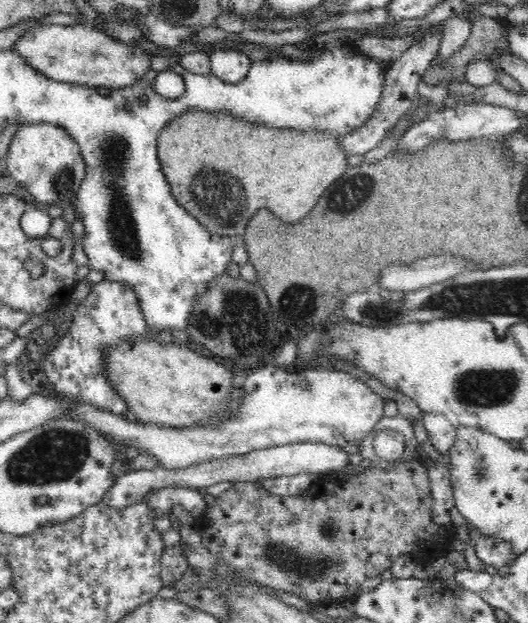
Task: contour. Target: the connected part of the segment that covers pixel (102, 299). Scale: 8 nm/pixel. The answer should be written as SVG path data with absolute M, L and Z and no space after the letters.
M103 280L93 285L78 309L72 313L68 332L61 338L53 339L51 350L45 356L43 370L50 390L54 390L58 397L89 403L116 415L127 412L127 401L109 383L103 365L105 348L121 340L137 340L146 336L146 320L137 295L128 284Z

